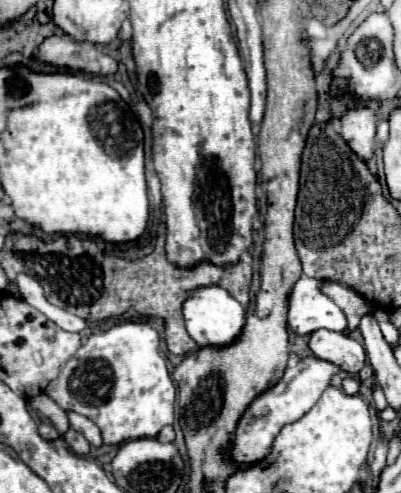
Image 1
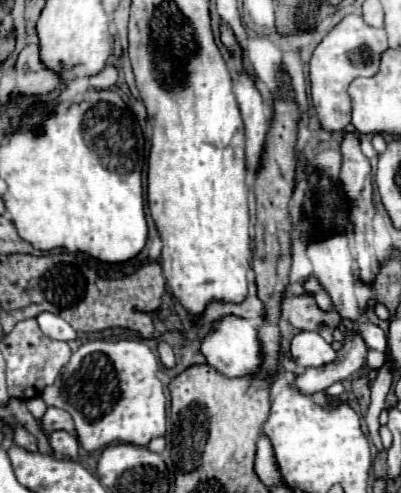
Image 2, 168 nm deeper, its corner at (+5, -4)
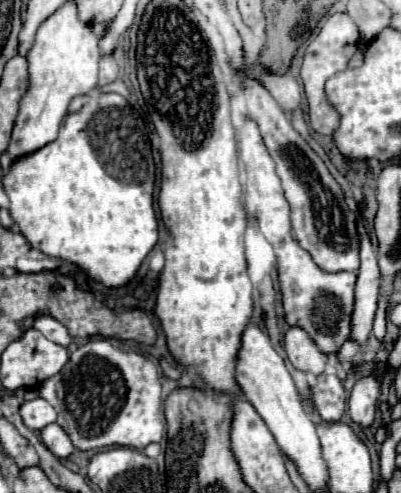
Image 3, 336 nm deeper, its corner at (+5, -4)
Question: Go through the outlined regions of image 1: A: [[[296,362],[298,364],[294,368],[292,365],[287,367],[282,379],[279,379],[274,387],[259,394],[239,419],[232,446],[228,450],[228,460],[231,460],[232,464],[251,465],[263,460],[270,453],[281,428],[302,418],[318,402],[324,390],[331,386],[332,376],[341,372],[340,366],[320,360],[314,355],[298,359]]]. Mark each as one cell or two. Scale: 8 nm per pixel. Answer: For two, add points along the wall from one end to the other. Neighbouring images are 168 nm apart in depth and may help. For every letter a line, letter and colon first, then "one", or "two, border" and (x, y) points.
A: one

